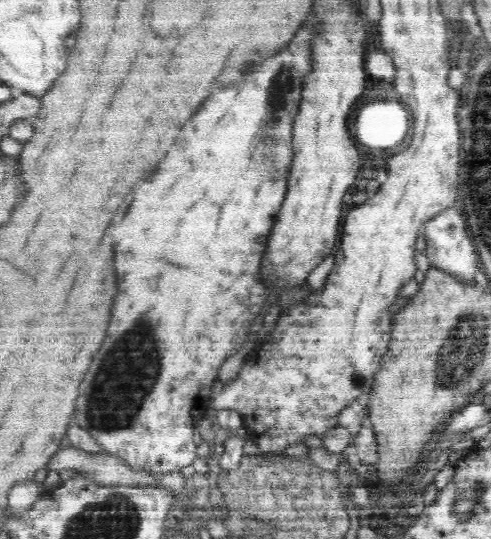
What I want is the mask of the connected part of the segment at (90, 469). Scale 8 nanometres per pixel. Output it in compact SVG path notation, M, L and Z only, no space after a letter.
M70 447L61 449L47 464L47 470L73 469L83 478L95 479L101 485L147 486L162 488L157 478L162 473L147 473L145 469L134 469L111 453L87 453Z

